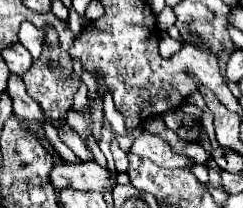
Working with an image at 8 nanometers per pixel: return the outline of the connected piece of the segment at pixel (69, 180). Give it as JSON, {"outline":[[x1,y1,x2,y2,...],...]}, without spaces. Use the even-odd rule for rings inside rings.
{"outline":[[87,161,79,165,65,165,55,163,55,167,49,171,49,181,55,189,61,187,73,187,77,191,109,191,111,189,111,175,97,163]]}

